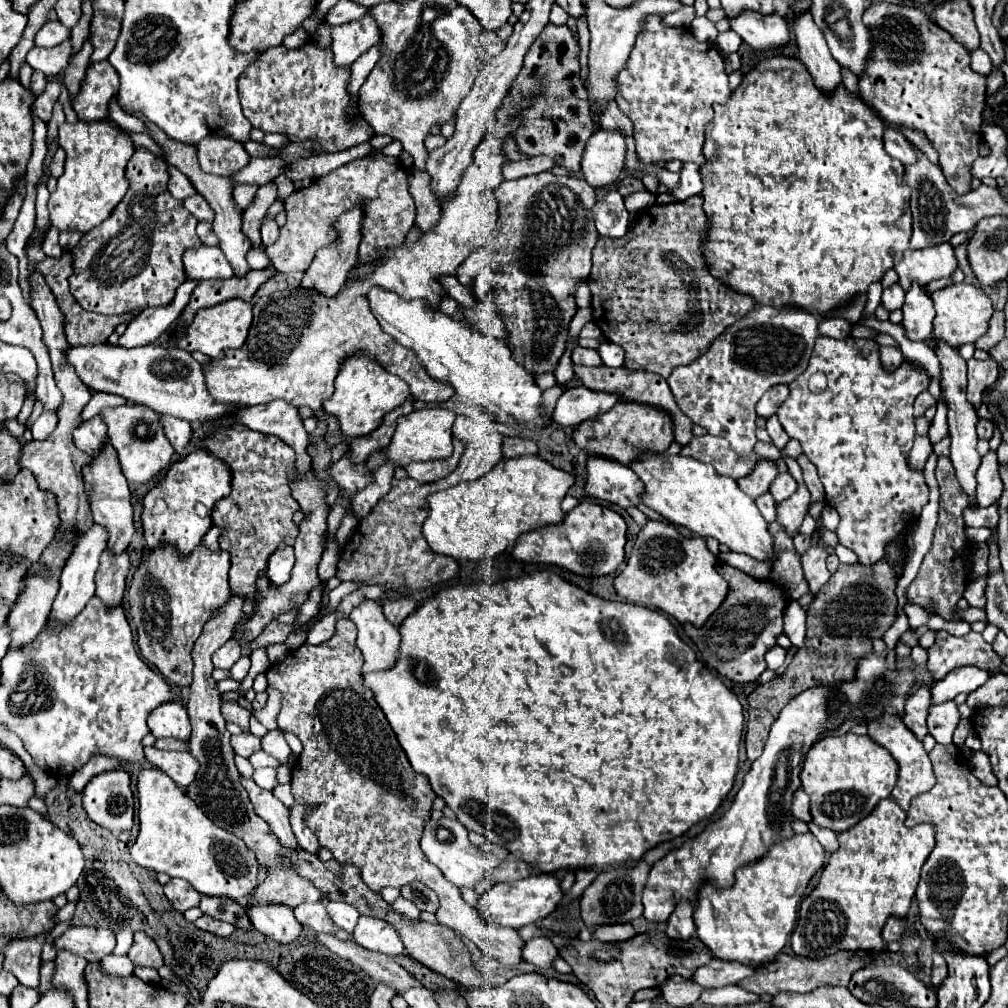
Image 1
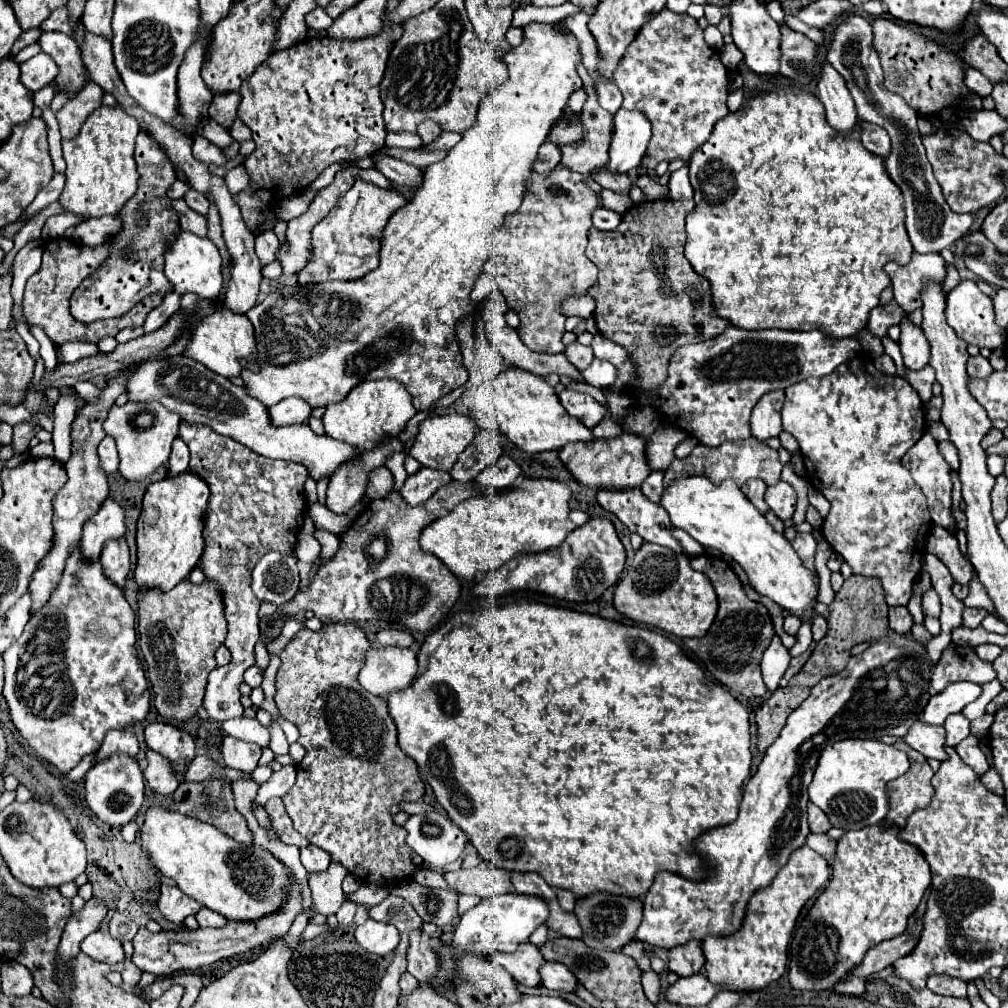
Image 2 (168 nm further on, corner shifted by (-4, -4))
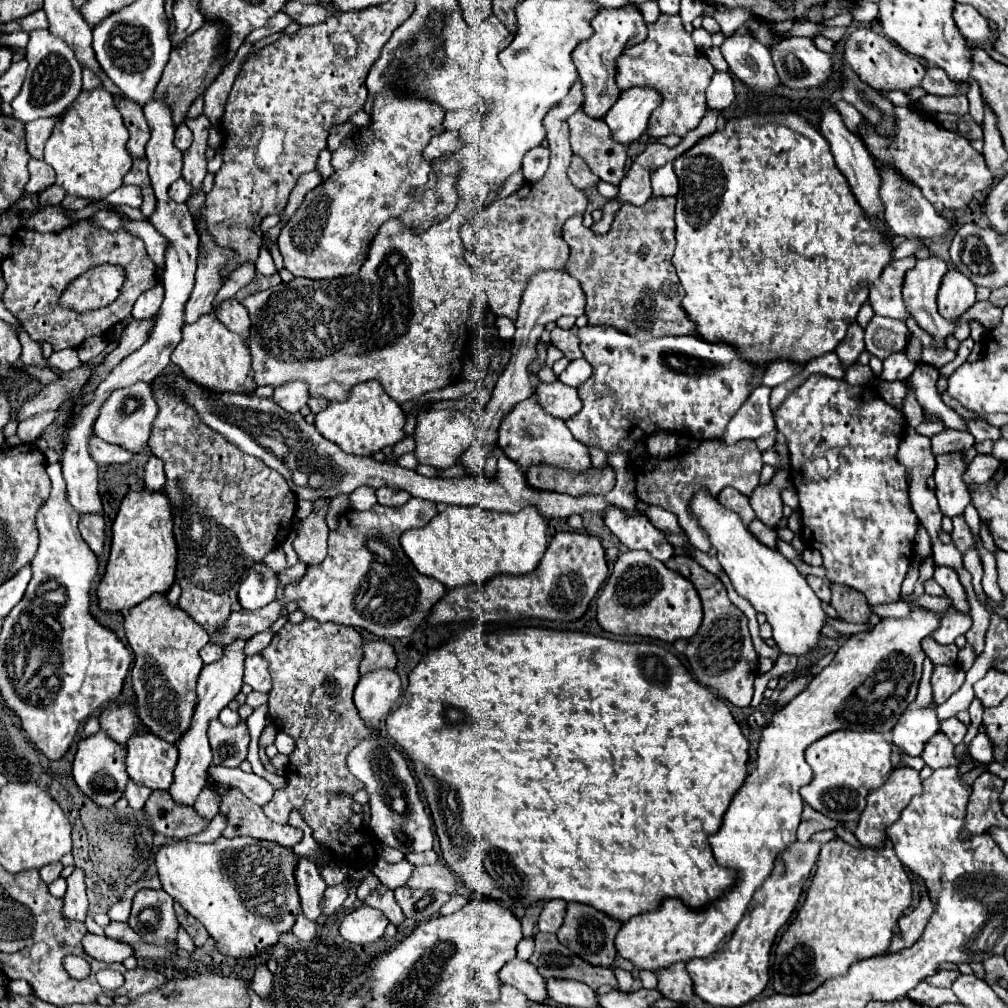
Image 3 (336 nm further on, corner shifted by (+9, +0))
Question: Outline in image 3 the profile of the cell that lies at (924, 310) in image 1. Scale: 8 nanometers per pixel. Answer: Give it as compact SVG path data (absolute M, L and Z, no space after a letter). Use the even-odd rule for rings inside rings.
M900 350L900 352L894 352L892 356L888 356L884 360L884 370L882 370L882 378L884 380L906 380L914 368L916 368L918 362L910 360L906 350Z

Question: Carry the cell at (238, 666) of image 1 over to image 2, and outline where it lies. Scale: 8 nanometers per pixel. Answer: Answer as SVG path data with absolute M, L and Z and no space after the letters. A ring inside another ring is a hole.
M251 666L251 668L245 672L245 682L247 682L251 688L261 686L261 682L263 682L263 672L261 672L257 666Z

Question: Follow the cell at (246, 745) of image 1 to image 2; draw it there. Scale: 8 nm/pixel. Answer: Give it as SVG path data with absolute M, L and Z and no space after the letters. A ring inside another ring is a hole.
M225 736L221 744L221 754L227 766L243 772L253 772L261 758L261 748L257 744L249 744L233 736Z

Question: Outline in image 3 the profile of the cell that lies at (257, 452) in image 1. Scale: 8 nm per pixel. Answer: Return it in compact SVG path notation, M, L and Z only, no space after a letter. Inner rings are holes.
M166 386L154 392L160 408L150 434L152 454L164 460L166 494L174 506L174 536L178 544L178 570L176 582L182 586L180 608L184 608L208 634L222 632L228 616L232 614L232 600L238 598L240 582L252 562L262 560L266 552L280 546L292 532L292 518L296 512L296 496L288 488L282 474L268 468L262 460L244 454L234 444L226 442L220 434L212 432L182 400L166 394Z

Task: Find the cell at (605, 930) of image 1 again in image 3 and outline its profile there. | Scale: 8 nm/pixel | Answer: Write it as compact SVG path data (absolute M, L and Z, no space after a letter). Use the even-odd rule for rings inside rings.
M614 970L616 972L616 978L618 978L618 984L620 984L620 990L622 992L630 992L632 990L632 986L634 986L634 978L632 978L632 974L630 972L626 972L626 970Z

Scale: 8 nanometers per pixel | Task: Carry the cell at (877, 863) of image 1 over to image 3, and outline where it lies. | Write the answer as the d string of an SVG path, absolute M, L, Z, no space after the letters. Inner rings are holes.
M842 838L822 844L806 900L774 952L774 990L778 994L806 994L828 978L844 976L852 964L884 954L898 928L896 922L910 902L912 884L888 842L874 850L856 848Z

